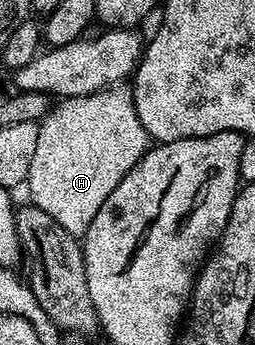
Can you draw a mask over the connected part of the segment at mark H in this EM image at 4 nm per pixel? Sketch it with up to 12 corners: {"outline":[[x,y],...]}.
{"outline":[[132,88],[60,98],[27,190],[81,239],[150,135]]}

